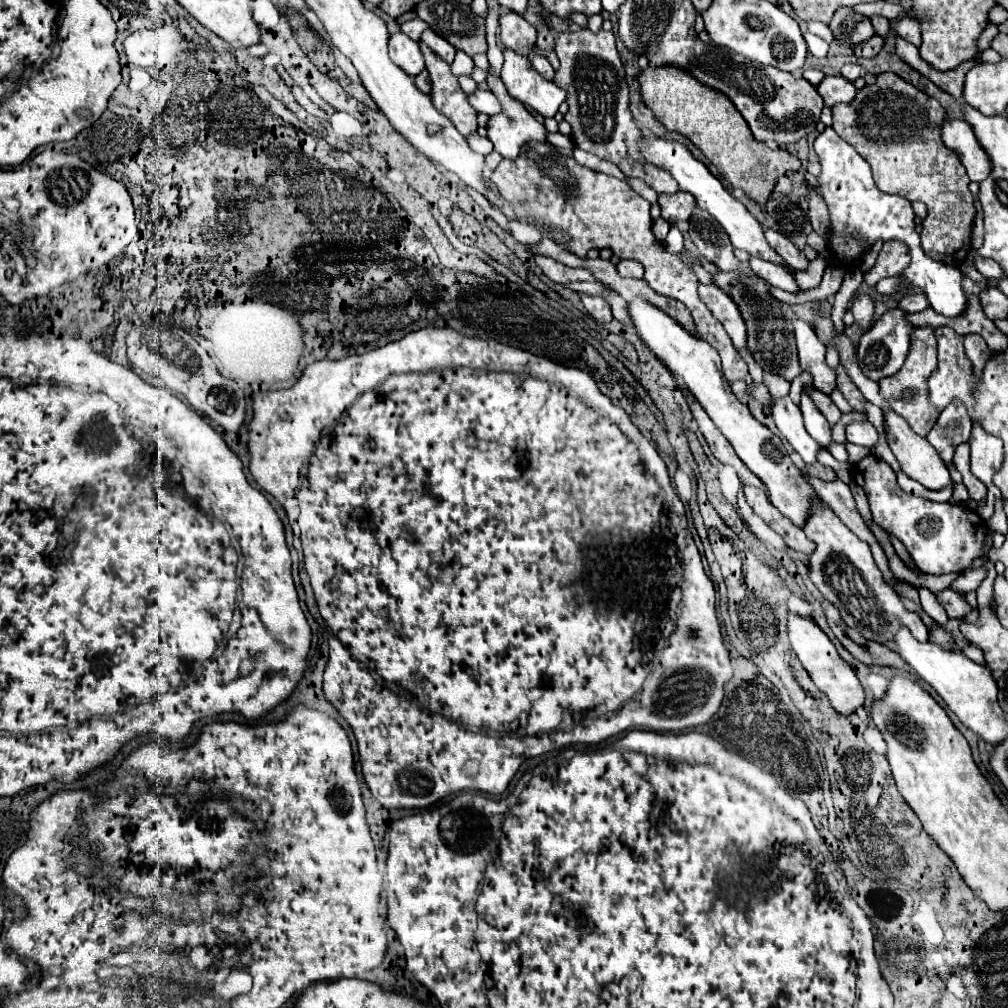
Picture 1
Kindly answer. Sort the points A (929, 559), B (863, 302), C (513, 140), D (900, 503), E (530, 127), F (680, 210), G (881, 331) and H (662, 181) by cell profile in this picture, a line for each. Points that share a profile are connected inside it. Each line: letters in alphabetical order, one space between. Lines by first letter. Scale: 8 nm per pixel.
A D
B
C E
F
G
H

